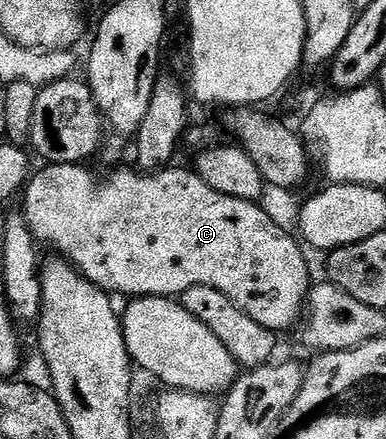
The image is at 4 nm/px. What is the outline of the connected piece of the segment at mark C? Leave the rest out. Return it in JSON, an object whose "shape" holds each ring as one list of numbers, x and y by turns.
{"shape":[[47,163,43,168,36,170,31,178,27,180,27,186,22,192,21,210,27,218,29,229,33,233,36,244,44,248,52,247,52,252,58,253,66,259,71,266,77,268,93,285,97,285,102,291,114,293,116,296,127,295,126,297,182,297,190,287,197,285,209,285,225,297,229,297,241,308,257,325,265,325,265,329,276,333,287,331,291,326,298,324,305,315,305,304,308,302,313,286,311,280,311,271,307,268,307,259,303,256,304,248,300,240,294,234,290,235,283,227,278,227,271,220,271,215,267,211,259,208,258,202,250,203,237,197,229,197,225,193,217,193,217,189,209,189,205,181,196,175,194,170,183,167,168,165,162,171,154,173,144,173,138,169,123,167,120,171,115,171,107,180,95,179,95,175,90,171,90,166,80,165,78,163]]}

